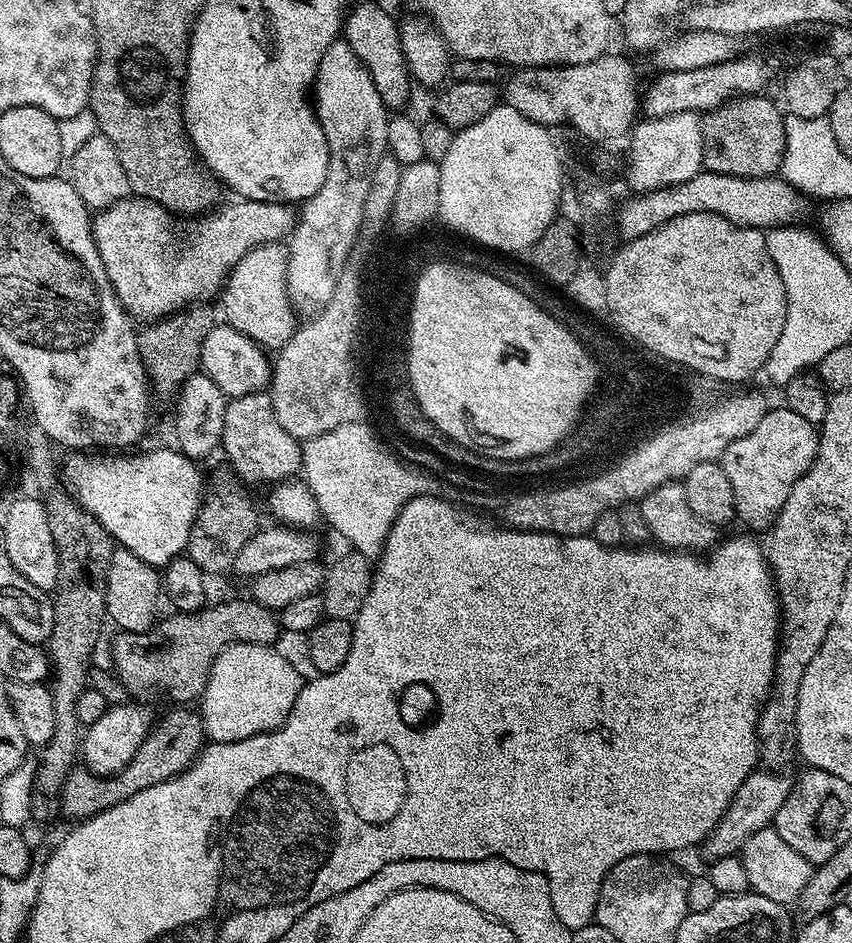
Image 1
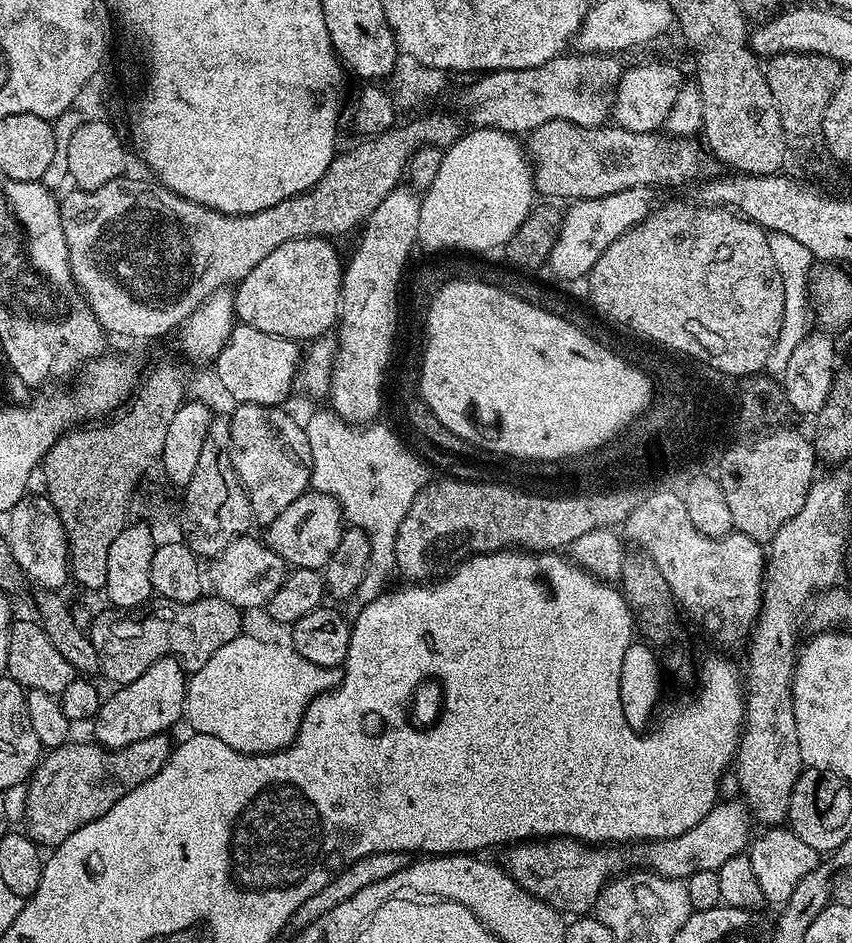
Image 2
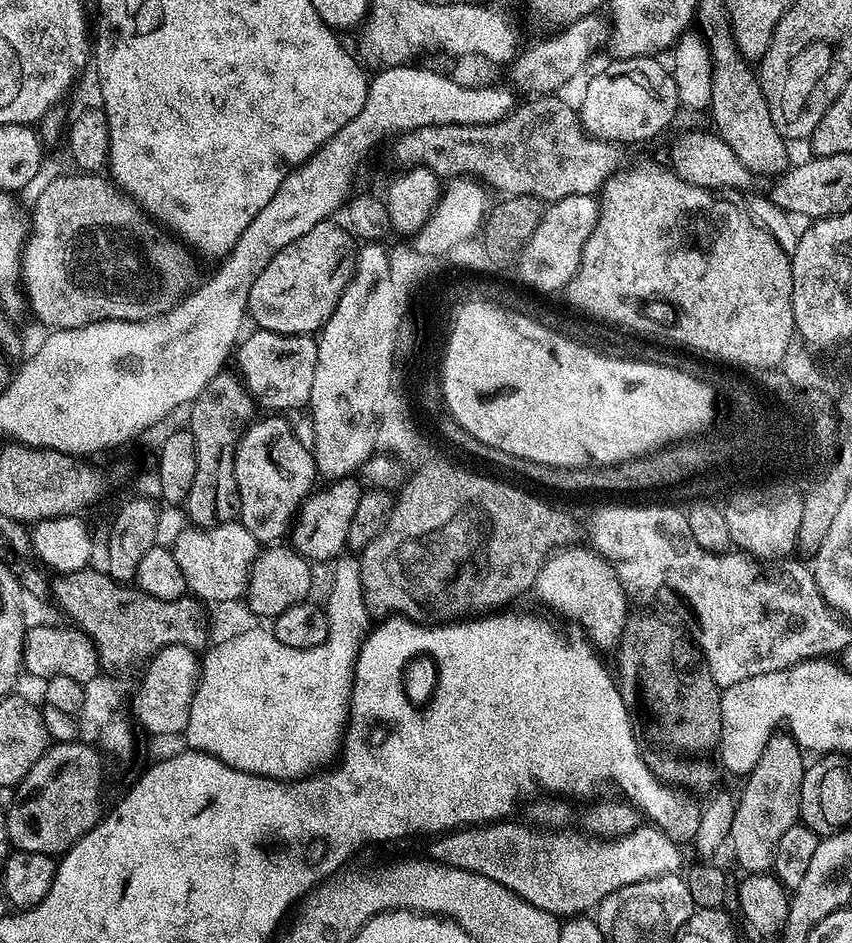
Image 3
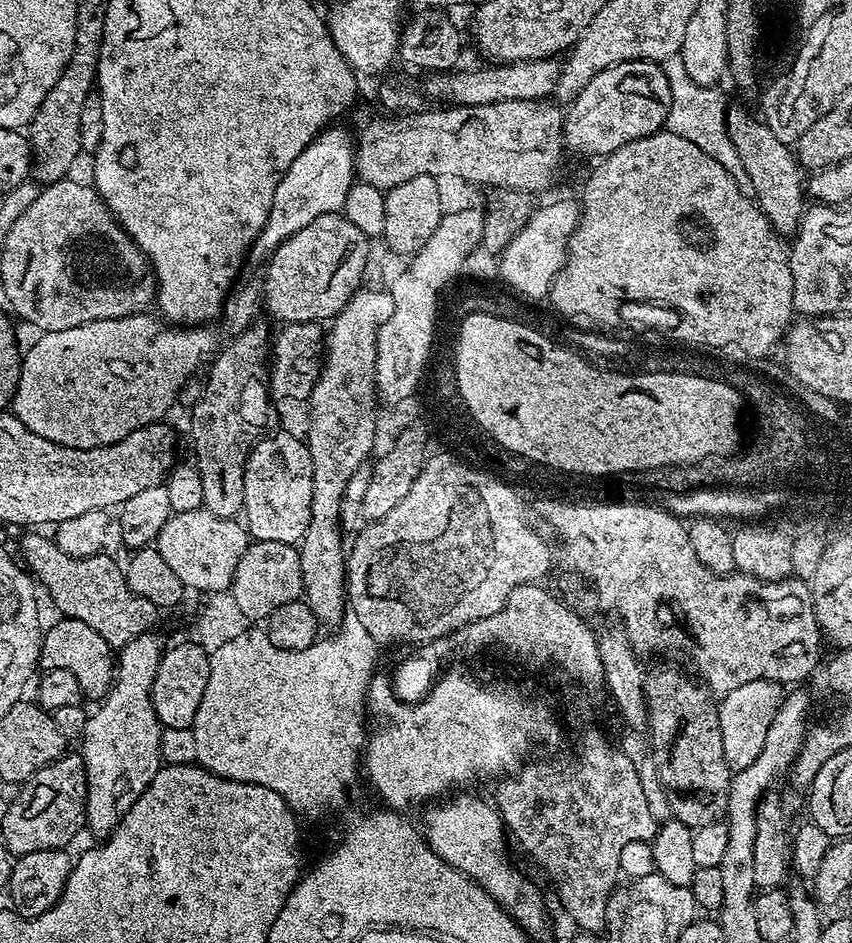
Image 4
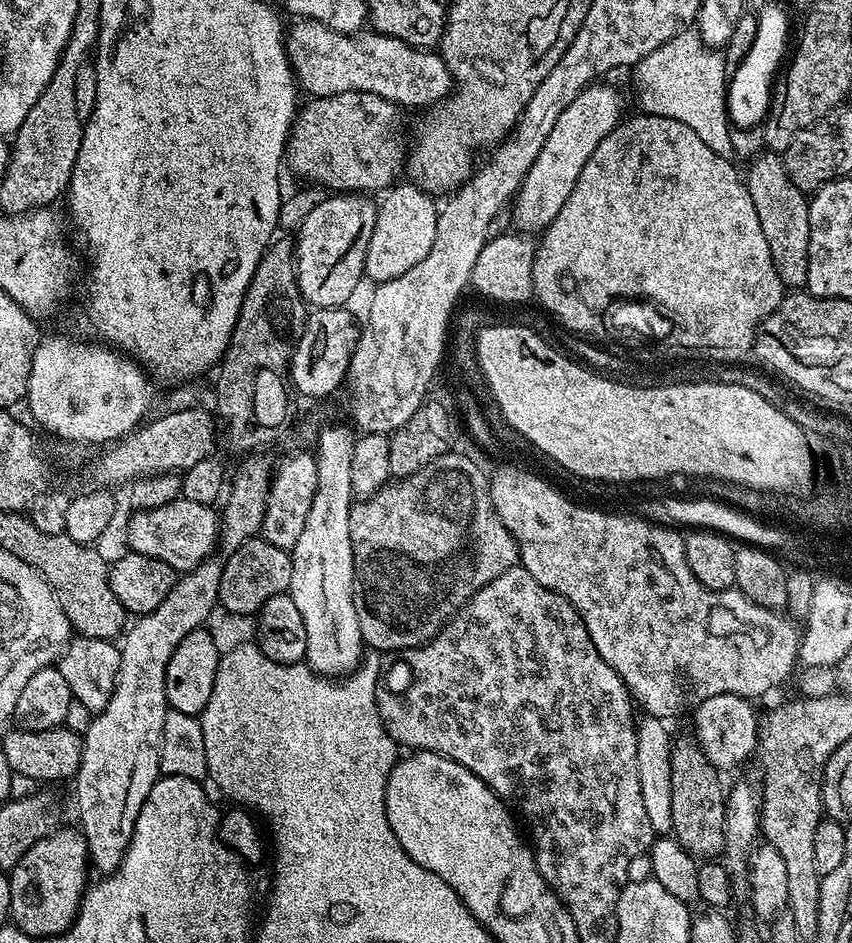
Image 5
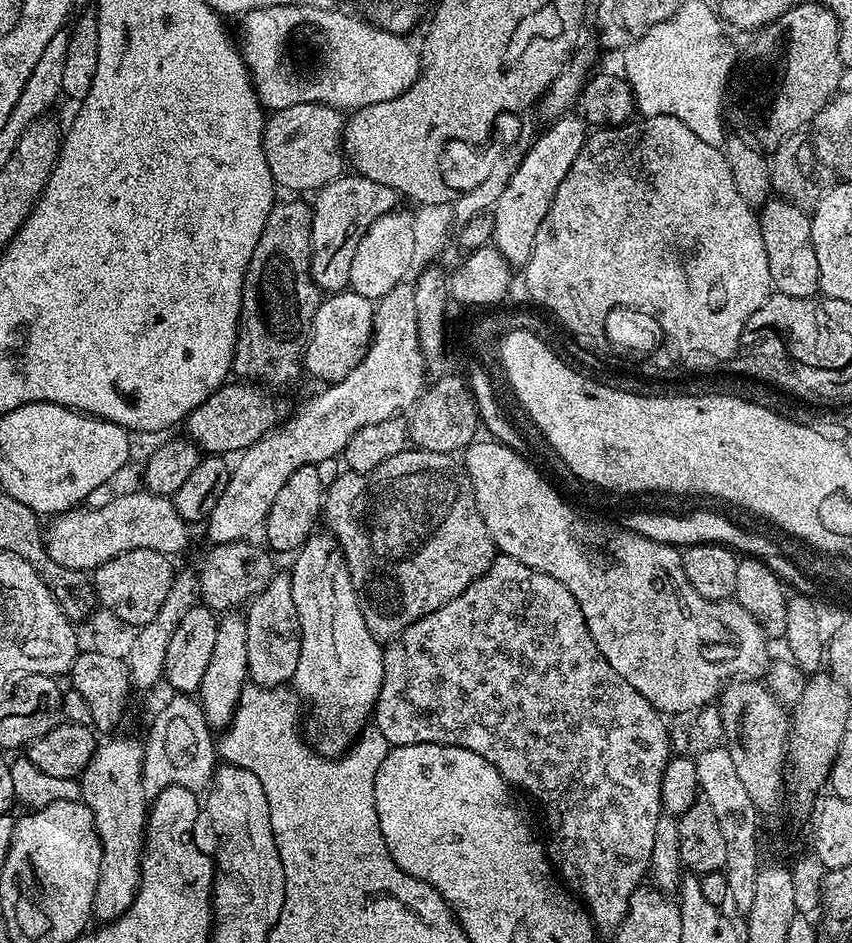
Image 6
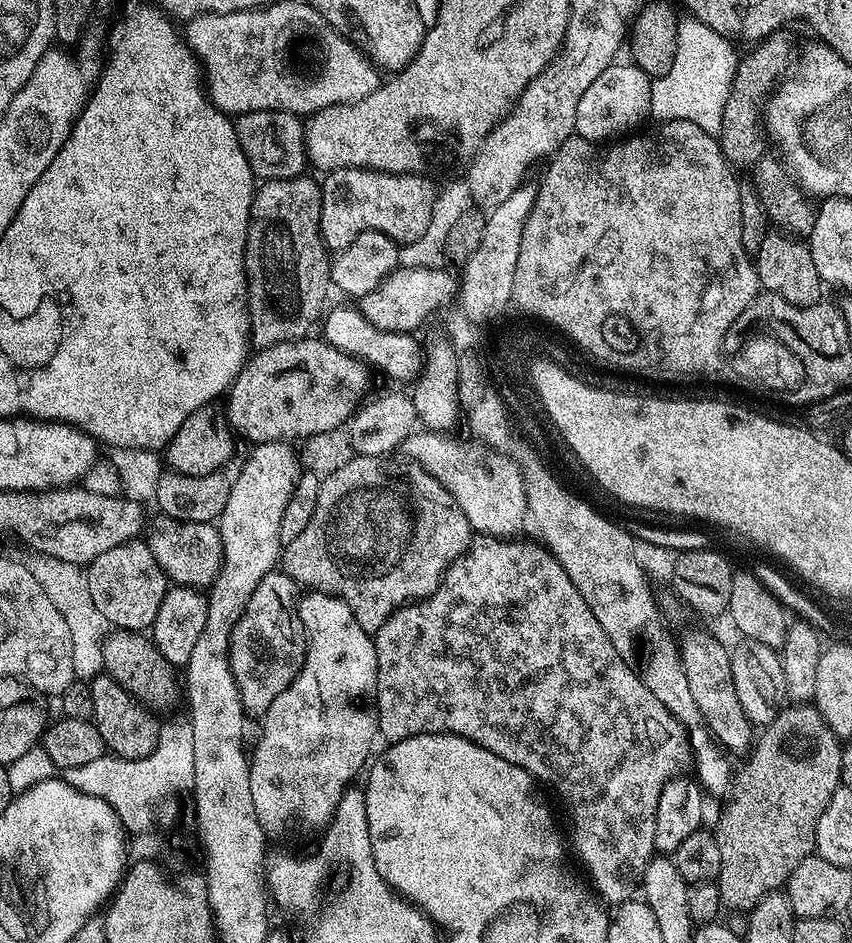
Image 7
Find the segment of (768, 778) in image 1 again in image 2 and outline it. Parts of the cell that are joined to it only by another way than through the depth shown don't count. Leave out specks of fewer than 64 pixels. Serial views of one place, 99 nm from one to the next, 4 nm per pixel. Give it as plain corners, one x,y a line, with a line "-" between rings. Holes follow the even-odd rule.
743,799
726,800
717,802
710,814
706,814
706,818
694,826
694,830
686,830
686,834
669,840
636,842
623,848
589,846
580,840
567,838
541,838
505,847
502,867
527,892
546,901
557,912
588,914
593,911
603,888
625,871
624,864
647,866
657,876
685,881
690,874
698,874
698,870
718,872
730,858
741,855
749,847
753,835
750,813

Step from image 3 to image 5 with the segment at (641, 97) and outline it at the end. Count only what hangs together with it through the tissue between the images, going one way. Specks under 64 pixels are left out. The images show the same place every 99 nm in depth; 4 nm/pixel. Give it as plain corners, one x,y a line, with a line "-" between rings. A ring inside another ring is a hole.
593,82
582,89
578,98
558,114
558,122
554,122
550,138
546,138
542,150
538,150
538,158
534,158
510,208
521,233
543,233
548,224
558,218
558,210
566,206
566,198
570,198
570,190
574,190
578,174
582,174
582,166
586,166
590,154
598,150
598,144
619,126
625,115
624,100
618,89
604,83
608,82

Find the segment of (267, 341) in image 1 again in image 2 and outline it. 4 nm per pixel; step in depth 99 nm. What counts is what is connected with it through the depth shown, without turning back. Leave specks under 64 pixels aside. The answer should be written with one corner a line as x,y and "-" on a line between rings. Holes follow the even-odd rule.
307,236
282,242
278,250
266,254
235,285
237,321
297,342
312,342
331,333
340,315
340,290
346,265
332,244
335,243
323,236

